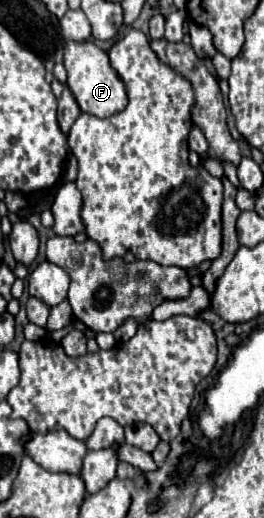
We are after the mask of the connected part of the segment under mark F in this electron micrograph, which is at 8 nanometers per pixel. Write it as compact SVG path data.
M66 40L64 42L64 68L68 72L66 84L72 90L82 112L98 116L98 118L108 118L126 108L128 100L126 100L126 90L124 90L122 80L118 78L116 70L110 66L106 52L94 46L92 42Z

